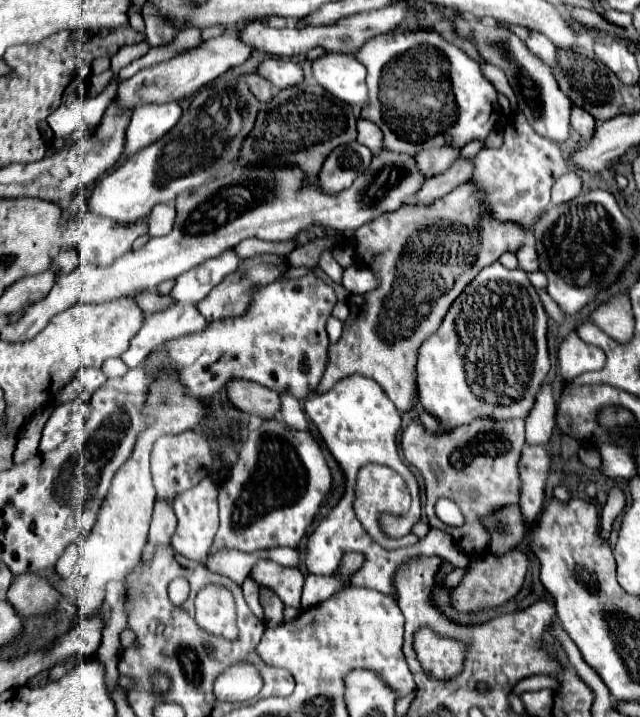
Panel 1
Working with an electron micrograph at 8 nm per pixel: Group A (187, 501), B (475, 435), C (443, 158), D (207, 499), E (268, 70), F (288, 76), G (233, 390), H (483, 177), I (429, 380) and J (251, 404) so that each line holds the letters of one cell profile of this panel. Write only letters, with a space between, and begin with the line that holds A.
A D
B
C
E F
G J
H
I

